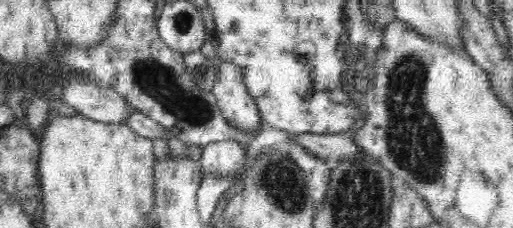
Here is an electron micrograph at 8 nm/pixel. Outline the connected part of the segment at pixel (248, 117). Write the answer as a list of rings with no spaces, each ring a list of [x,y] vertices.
[[[222,63],[218,67],[212,93],[216,97],[224,118],[242,131],[258,131],[262,117],[256,101],[248,93],[242,71],[232,63]]]

